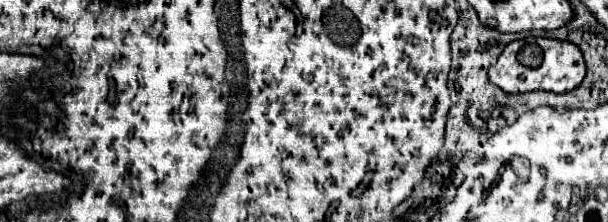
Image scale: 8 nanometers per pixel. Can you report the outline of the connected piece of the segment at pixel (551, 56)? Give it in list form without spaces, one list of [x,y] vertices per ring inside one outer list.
[[[526,37],[508,43],[502,55],[498,57],[496,65],[492,65],[488,71],[490,81],[506,93],[528,93],[536,89],[552,93],[568,93],[582,83],[584,73],[586,73],[584,57],[574,43],[546,37]]]

